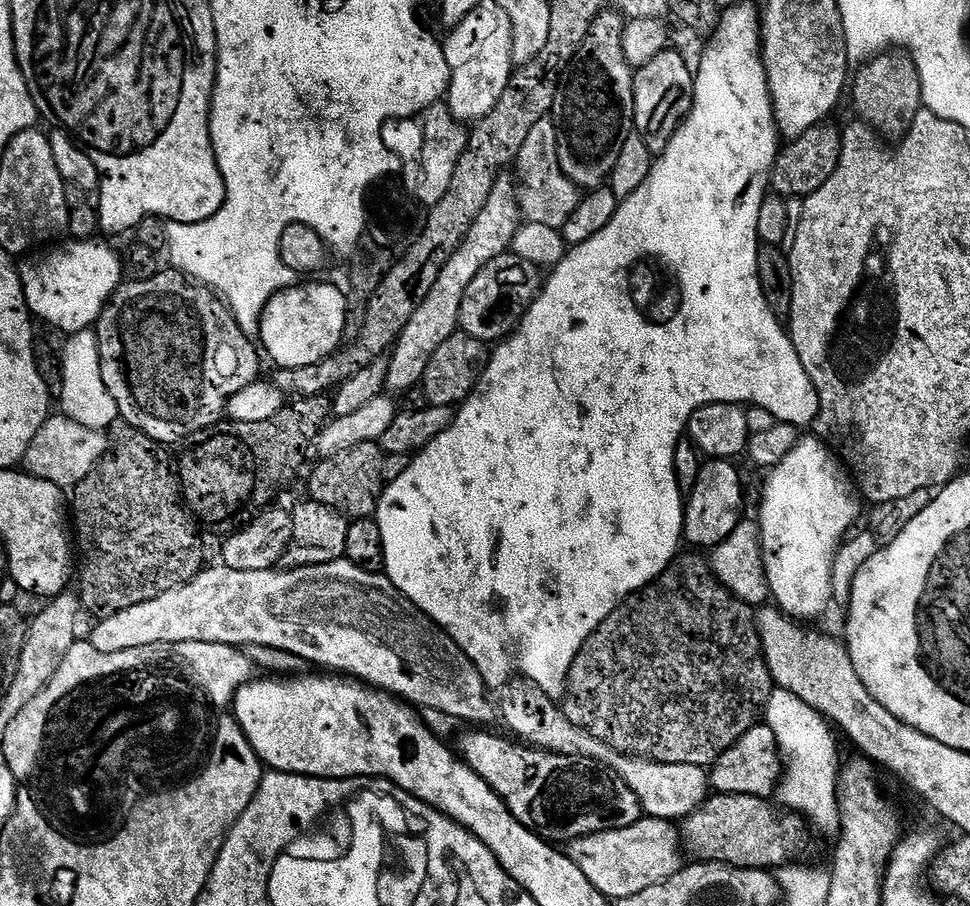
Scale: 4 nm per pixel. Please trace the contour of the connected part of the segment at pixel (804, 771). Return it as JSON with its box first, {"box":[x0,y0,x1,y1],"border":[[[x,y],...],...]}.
{"box":[763,687,838,818],"border":[[[773,687],[763,719],[768,728],[774,730],[774,738],[782,749],[783,755],[785,757],[792,756],[789,764],[787,761],[786,775],[778,789],[778,796],[785,800],[781,801],[789,809],[808,818],[813,818],[812,816],[818,815],[819,812],[826,811],[832,796],[834,800],[834,789],[838,784],[836,740],[832,737],[833,729],[830,727],[829,721],[815,708],[802,702],[802,698],[798,698],[798,694],[777,687]]]}

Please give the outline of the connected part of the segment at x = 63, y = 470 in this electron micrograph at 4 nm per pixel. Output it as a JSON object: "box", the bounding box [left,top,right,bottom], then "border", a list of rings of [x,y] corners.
{"box":[22,414,105,490],"border":[[[54,414],[44,420],[38,432],[34,434],[22,462],[32,476],[54,482],[60,488],[68,490],[89,473],[103,456],[104,450],[105,439],[101,433],[90,431],[63,414]]]}

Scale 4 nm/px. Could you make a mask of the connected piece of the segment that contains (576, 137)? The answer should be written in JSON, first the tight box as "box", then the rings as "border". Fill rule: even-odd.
{"box":[550,10,634,190],"border":[[[605,10],[596,15],[596,21],[579,48],[572,53],[572,60],[562,73],[560,87],[552,103],[550,119],[556,127],[558,162],[566,178],[570,178],[581,190],[605,187],[614,170],[614,162],[618,162],[622,142],[626,142],[628,135],[634,131],[634,68],[624,53],[625,23],[625,17],[615,10]]]}

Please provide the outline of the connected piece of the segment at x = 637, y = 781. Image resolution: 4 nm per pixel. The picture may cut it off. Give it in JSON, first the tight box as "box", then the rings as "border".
{"box":[546,714,710,821],"border":[[[562,714],[550,720],[552,725],[552,740],[546,745],[547,751],[560,752],[563,756],[588,756],[591,760],[599,760],[611,768],[634,790],[643,815],[653,820],[683,821],[694,810],[704,805],[710,795],[710,776],[707,771],[698,766],[685,764],[655,764],[652,760],[638,760],[635,756],[626,756],[608,748],[598,738],[586,734],[581,728],[575,728]]]}

